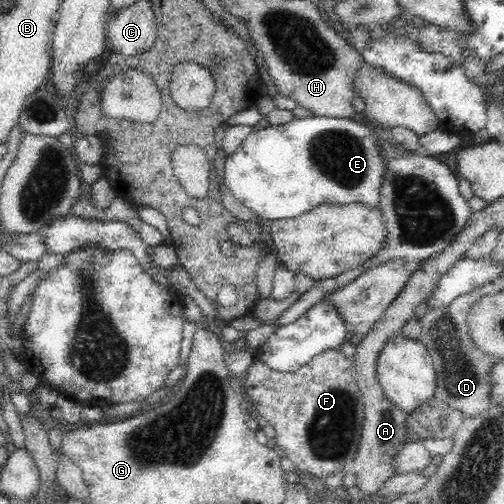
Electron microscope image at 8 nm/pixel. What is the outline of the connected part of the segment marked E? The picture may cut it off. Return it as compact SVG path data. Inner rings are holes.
M310 116L308 118L295 118L288 124L282 124L282 126L268 126L266 128L254 128L254 130L248 135L248 138L244 140L242 146L225 158L225 182L230 192L234 195L234 198L246 207L250 212L254 212L257 216L266 218L266 220L286 220L291 218L298 218L314 210L314 208L320 207L322 204L334 205L336 207L348 207L352 204L362 205L366 208L380 208L381 207L381 193L382 184L384 184L384 176L386 176L386 159L382 155L382 149L380 149L380 143L378 143L377 135L372 130L366 127L366 124L359 120L346 120L344 118L332 118L324 116Z

